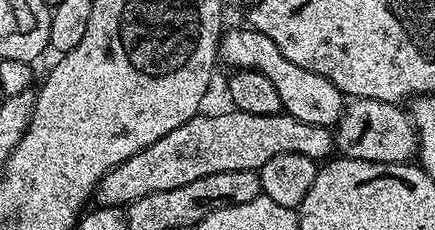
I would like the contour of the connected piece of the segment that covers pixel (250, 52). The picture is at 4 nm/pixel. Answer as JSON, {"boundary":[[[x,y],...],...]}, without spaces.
{"boundary":[[[250,28],[242,29],[228,29],[220,37],[218,61],[235,70],[261,72],[261,76],[268,78],[273,83],[273,88],[277,88],[277,96],[281,96],[283,110],[297,120],[305,120],[305,124],[334,127],[343,115],[345,95],[333,83],[325,80],[325,76],[317,76],[317,72],[309,72],[309,68],[293,64],[293,60],[285,57],[281,48],[277,48],[273,40],[269,40],[269,36],[261,36],[261,32]]]}

